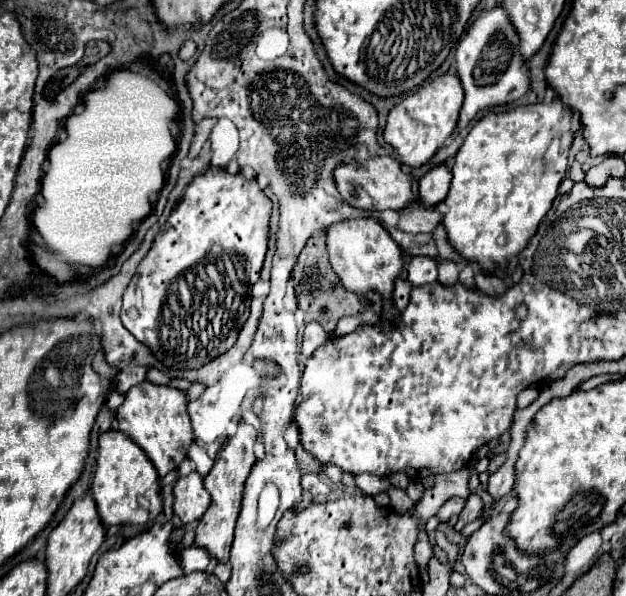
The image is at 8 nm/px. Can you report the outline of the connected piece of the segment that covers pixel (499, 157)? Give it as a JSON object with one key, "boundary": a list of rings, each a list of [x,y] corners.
{"boundary":[[[558,97],[550,103],[530,103],[502,113],[486,113],[468,133],[454,157],[452,183],[446,197],[448,211],[444,215],[450,243],[468,261],[478,263],[480,269],[488,273],[494,271],[494,265],[516,267],[514,255],[518,255],[536,233],[540,221],[552,207],[560,181],[566,177],[572,141],[572,111]]]}

